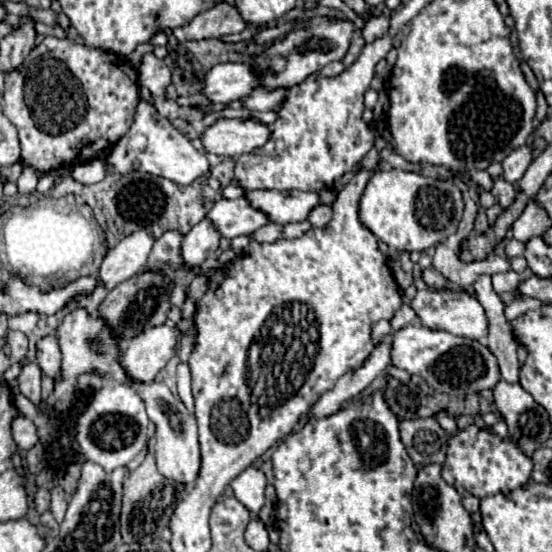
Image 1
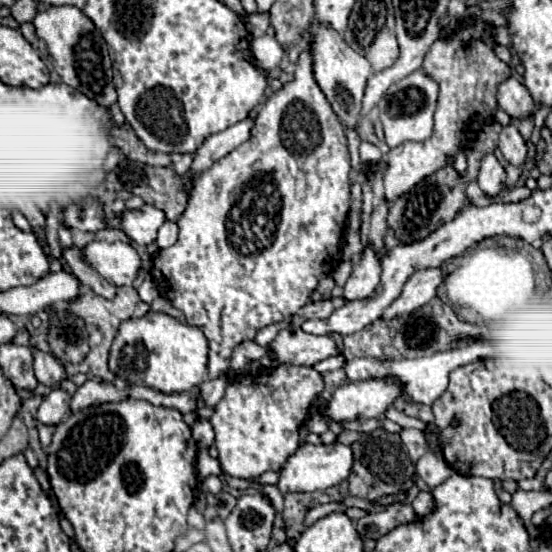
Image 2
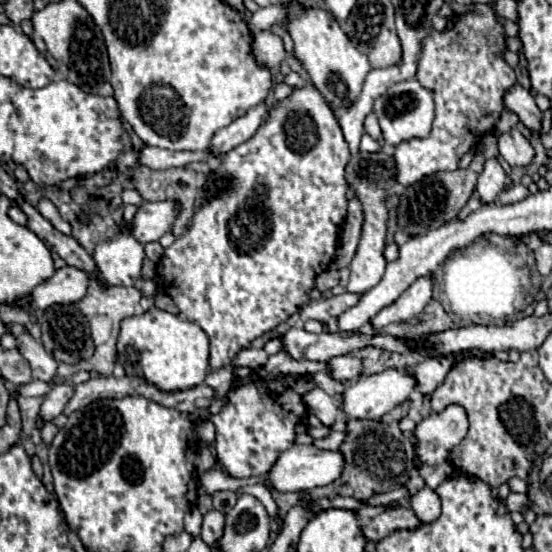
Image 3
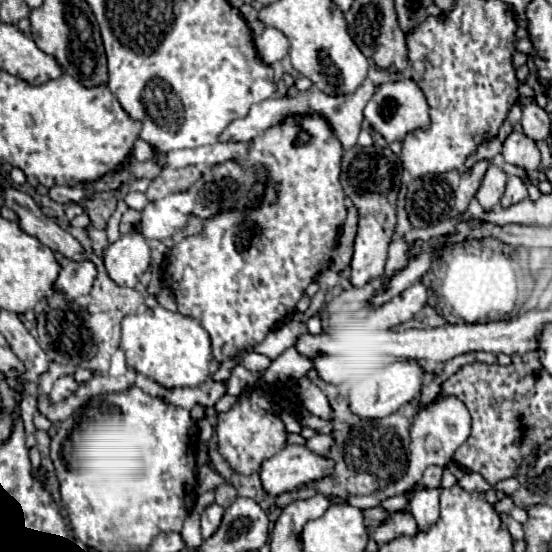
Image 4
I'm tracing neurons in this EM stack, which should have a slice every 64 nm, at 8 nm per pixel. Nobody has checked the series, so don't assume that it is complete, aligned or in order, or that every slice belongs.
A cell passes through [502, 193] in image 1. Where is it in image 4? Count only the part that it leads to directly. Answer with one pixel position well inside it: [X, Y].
[23, 344]

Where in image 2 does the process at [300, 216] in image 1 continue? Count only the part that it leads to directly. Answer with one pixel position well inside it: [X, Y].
[295, 346]

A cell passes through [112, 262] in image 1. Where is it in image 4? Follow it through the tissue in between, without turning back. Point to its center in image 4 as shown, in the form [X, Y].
[403, 308]

